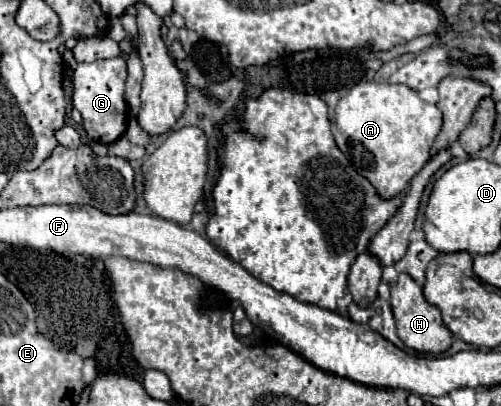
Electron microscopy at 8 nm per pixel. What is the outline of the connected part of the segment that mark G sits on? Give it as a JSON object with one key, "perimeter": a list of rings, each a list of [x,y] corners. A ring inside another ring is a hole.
{"perimeter":[[[124,58],[78,64],[74,72],[74,108],[80,110],[82,114],[82,126],[88,138],[102,144],[112,144],[126,132],[126,118],[128,118],[128,106],[124,100],[126,78],[128,72]]]}

